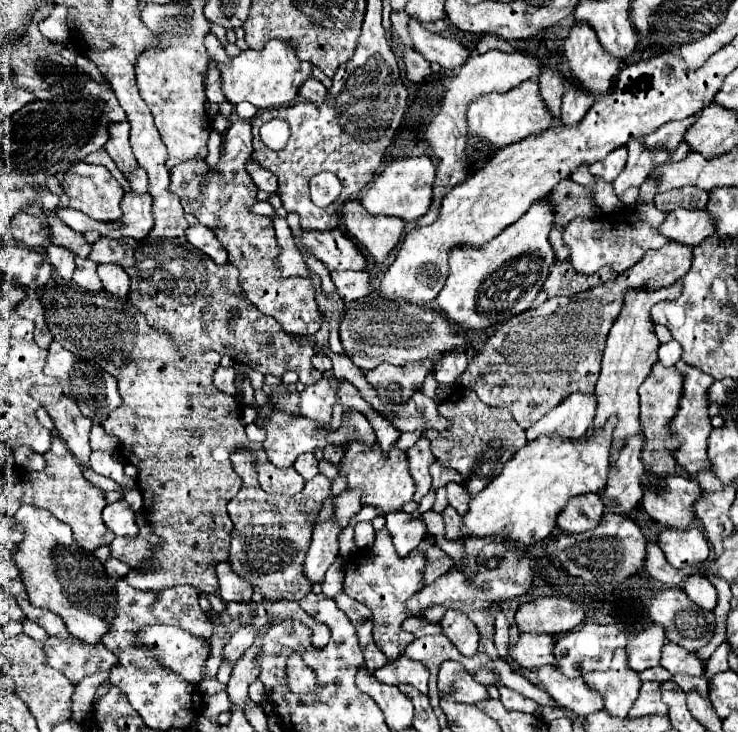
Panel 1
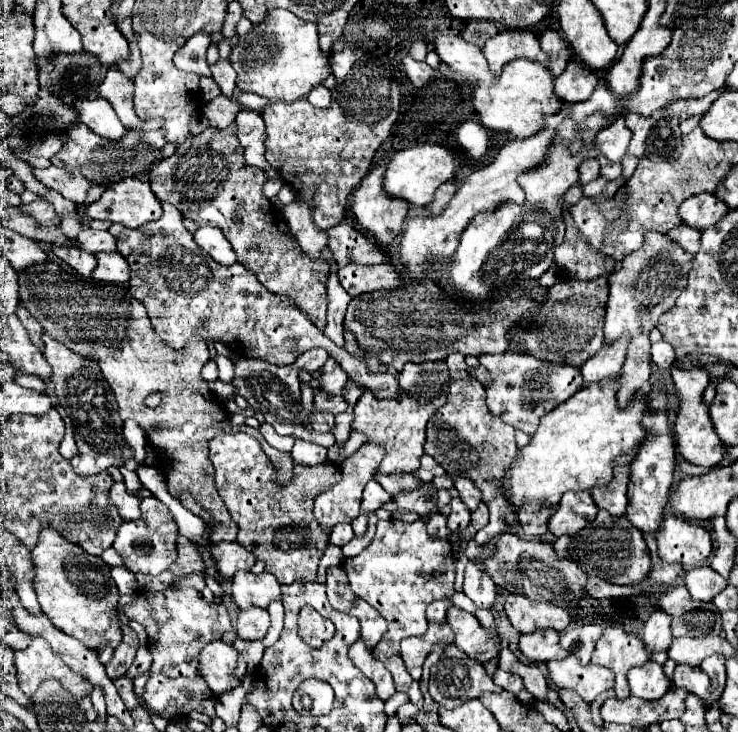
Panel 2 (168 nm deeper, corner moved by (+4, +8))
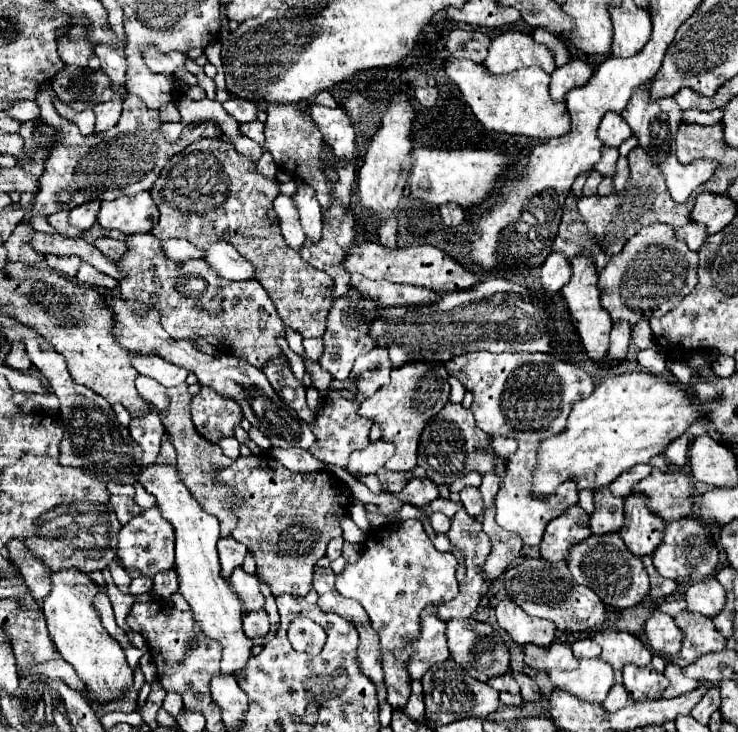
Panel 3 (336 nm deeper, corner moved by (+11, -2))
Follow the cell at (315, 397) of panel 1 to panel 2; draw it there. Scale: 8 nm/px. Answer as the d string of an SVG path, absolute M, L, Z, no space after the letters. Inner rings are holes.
M327 359L327 363L323 365L323 377L319 379L321 381L321 389L331 393L331 395L341 395L341 389L347 381L347 373L337 365L335 359Z

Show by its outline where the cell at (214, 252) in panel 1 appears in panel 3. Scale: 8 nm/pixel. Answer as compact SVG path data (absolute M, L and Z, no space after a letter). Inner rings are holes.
M212 243L204 251L204 261L212 271L216 271L224 279L254 279L252 265L244 261L244 257L228 243Z

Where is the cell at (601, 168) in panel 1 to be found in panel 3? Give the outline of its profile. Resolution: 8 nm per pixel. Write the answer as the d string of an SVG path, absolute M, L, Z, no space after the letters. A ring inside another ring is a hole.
M608 115L602 119L598 127L598 139L602 141L604 147L612 147L612 149L618 149L626 139L630 139L630 135L632 131L624 123L622 115Z

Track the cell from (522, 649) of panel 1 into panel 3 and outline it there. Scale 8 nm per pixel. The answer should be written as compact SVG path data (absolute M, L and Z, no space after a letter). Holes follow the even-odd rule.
M552 643L550 647L524 645L524 663L532 669L548 671L548 669L572 669L576 667L576 659L570 651L568 643Z

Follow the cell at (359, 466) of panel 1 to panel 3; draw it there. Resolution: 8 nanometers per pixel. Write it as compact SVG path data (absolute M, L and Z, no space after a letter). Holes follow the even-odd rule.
M412 363L408 367L392 369L390 383L380 387L372 397L360 403L358 415L370 419L382 427L382 441L394 443L396 451L386 461L388 471L412 471L416 467L416 449L422 429L428 419L436 415L450 399L450 385L446 381L448 371L442 363Z

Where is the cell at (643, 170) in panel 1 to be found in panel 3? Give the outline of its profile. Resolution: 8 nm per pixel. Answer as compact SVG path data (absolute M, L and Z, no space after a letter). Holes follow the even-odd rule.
M644 87L644 91L640 91L640 95L636 95L636 99L632 99L632 103L628 103L622 117L630 125L632 133L636 135L638 147L642 147L650 155L650 159L658 165L658 169L664 175L664 181L670 189L670 195L672 195L672 199L676 199L676 203L684 203L698 185L706 183L712 177L716 163L698 159L696 163L682 165L676 159L676 131L682 123L682 111L674 103L674 99L662 99L660 103L648 103L648 87Z

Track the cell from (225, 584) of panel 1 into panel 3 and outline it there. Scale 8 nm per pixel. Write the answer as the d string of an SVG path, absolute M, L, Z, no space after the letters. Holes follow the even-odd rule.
M226 537L218 541L218 553L220 553L220 565L222 565L222 577L228 579L230 573L236 569L236 567L242 567L246 555L248 555L248 549L242 545L242 543L236 543L232 537Z

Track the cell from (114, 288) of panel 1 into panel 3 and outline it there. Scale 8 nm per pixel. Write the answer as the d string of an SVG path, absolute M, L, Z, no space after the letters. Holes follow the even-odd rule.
M82 263L80 265L80 271L76 275L76 281L78 283L84 283L84 285L94 285L94 287L106 287L106 289L118 287L118 281L114 277L96 271L90 263Z

